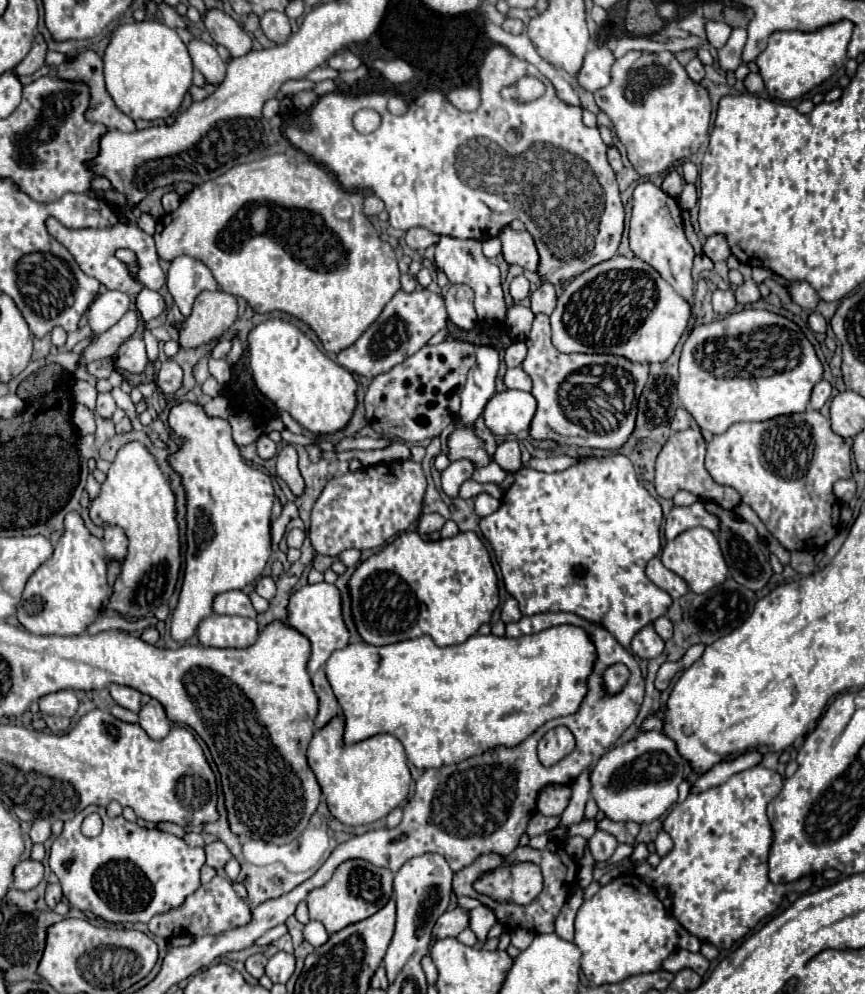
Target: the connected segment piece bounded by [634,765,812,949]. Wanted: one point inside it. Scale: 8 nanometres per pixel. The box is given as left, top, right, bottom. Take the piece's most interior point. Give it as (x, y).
(717, 872)

